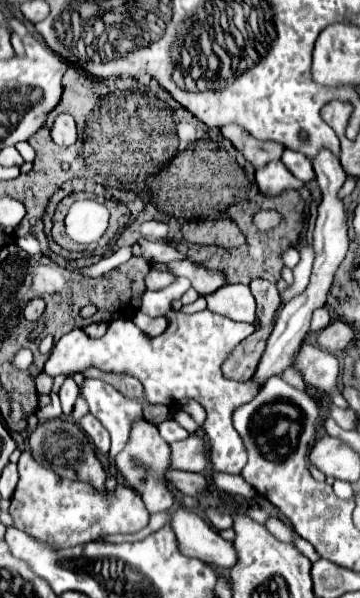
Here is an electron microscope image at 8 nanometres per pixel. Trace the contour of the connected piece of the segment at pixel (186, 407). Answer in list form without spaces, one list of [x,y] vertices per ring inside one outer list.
[[[185,399],[185,401],[179,403],[179,407],[181,407],[183,411],[187,411],[199,425],[203,425],[203,421],[205,421],[205,409],[203,409],[197,401],[193,401],[193,399]]]

